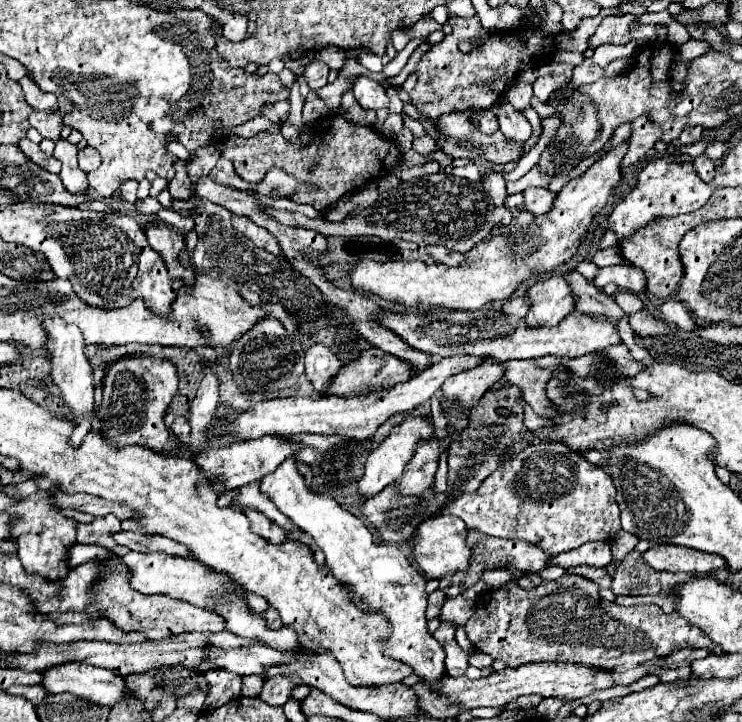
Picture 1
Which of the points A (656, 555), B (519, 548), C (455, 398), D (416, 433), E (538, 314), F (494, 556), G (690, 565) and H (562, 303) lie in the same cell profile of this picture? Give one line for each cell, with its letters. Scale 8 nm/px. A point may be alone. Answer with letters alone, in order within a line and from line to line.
A G
B F
C
D
E H

